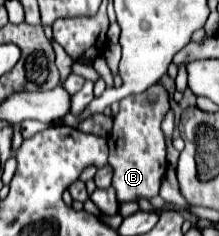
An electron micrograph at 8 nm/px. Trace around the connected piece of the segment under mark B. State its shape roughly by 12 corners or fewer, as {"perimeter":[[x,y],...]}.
{"perimeter":[[159,83],[119,101],[109,165],[119,203],[159,195],[167,169]]}

